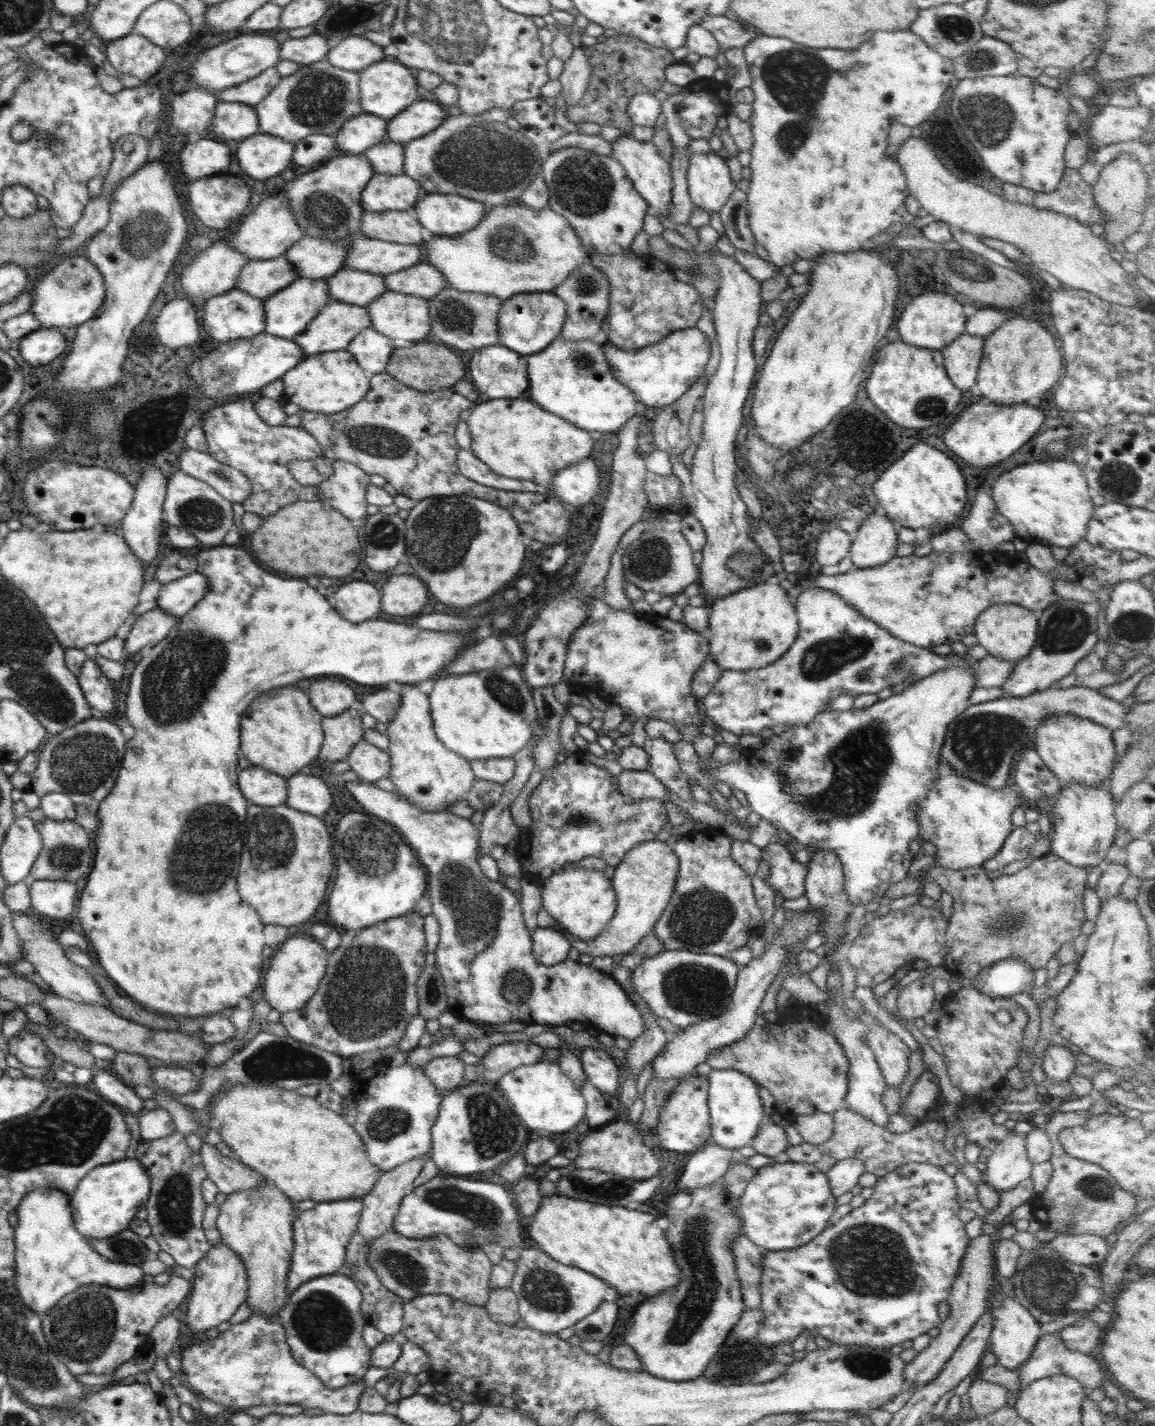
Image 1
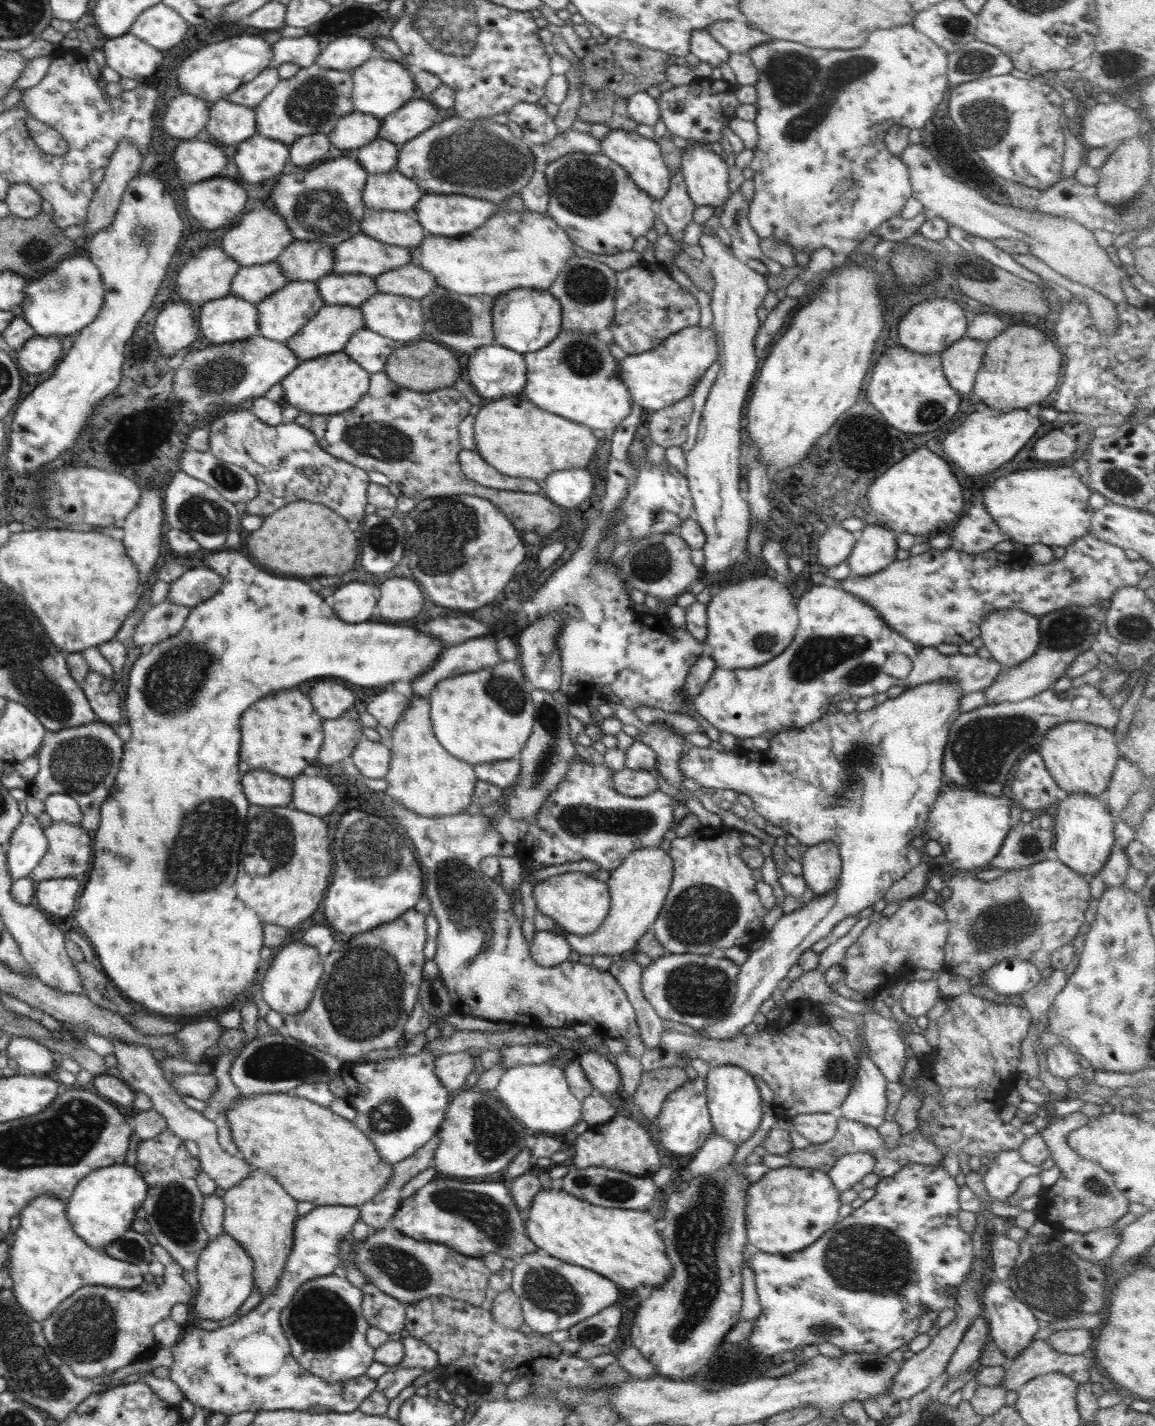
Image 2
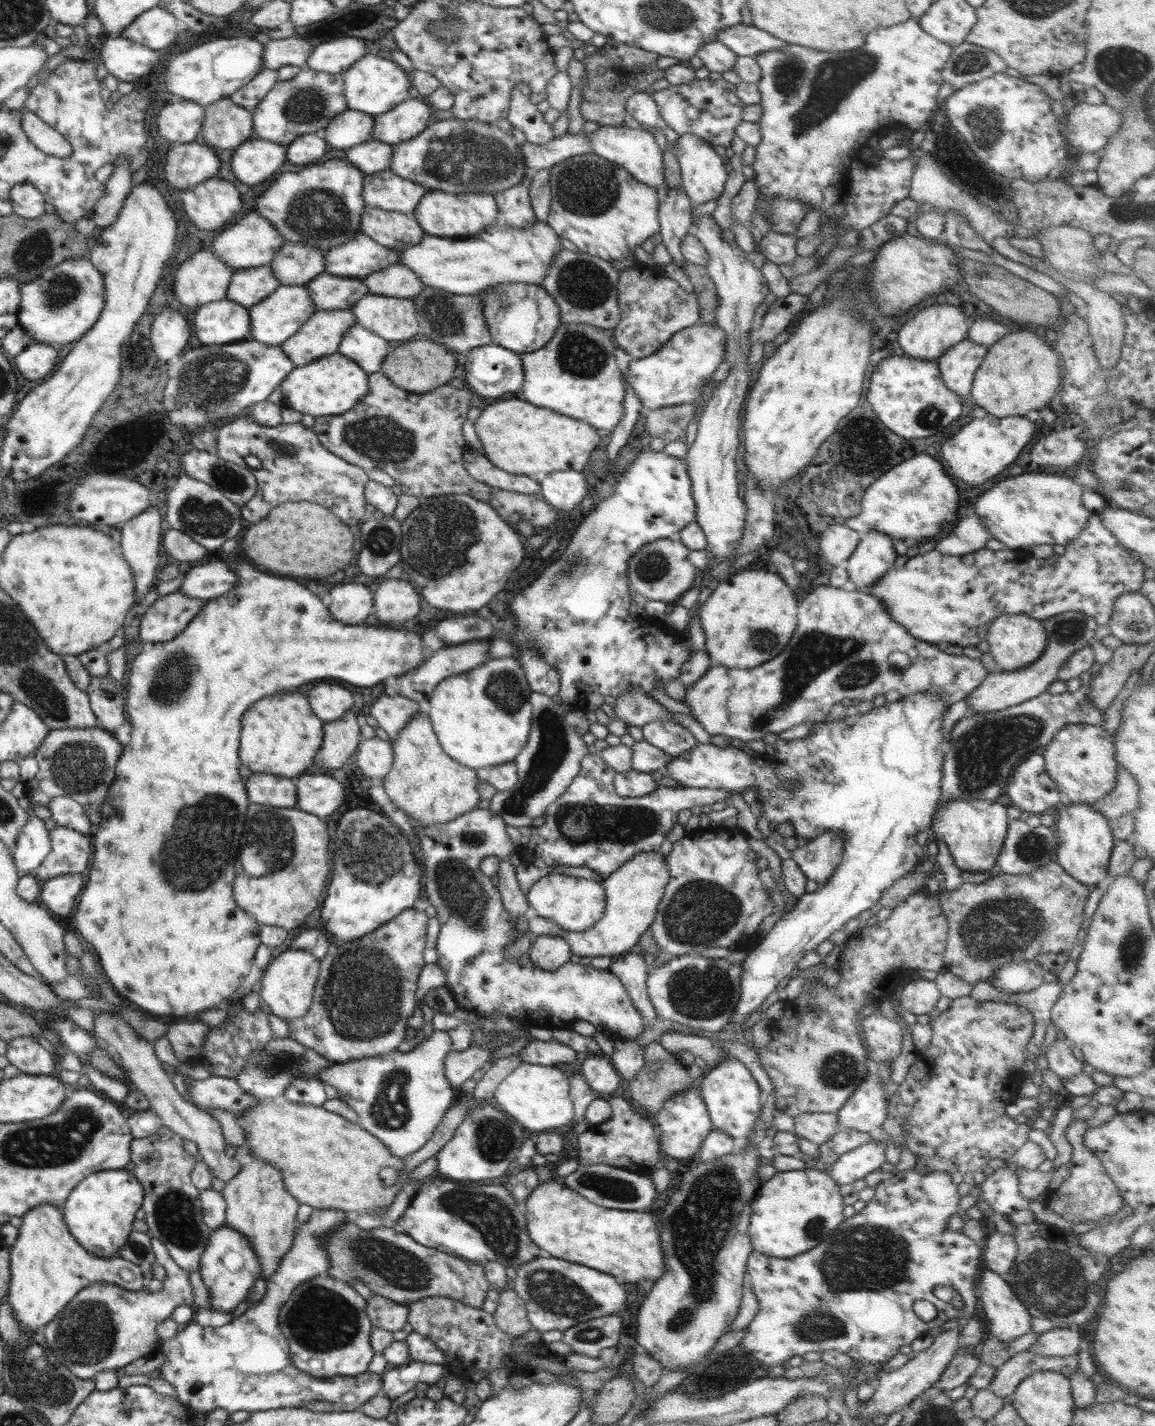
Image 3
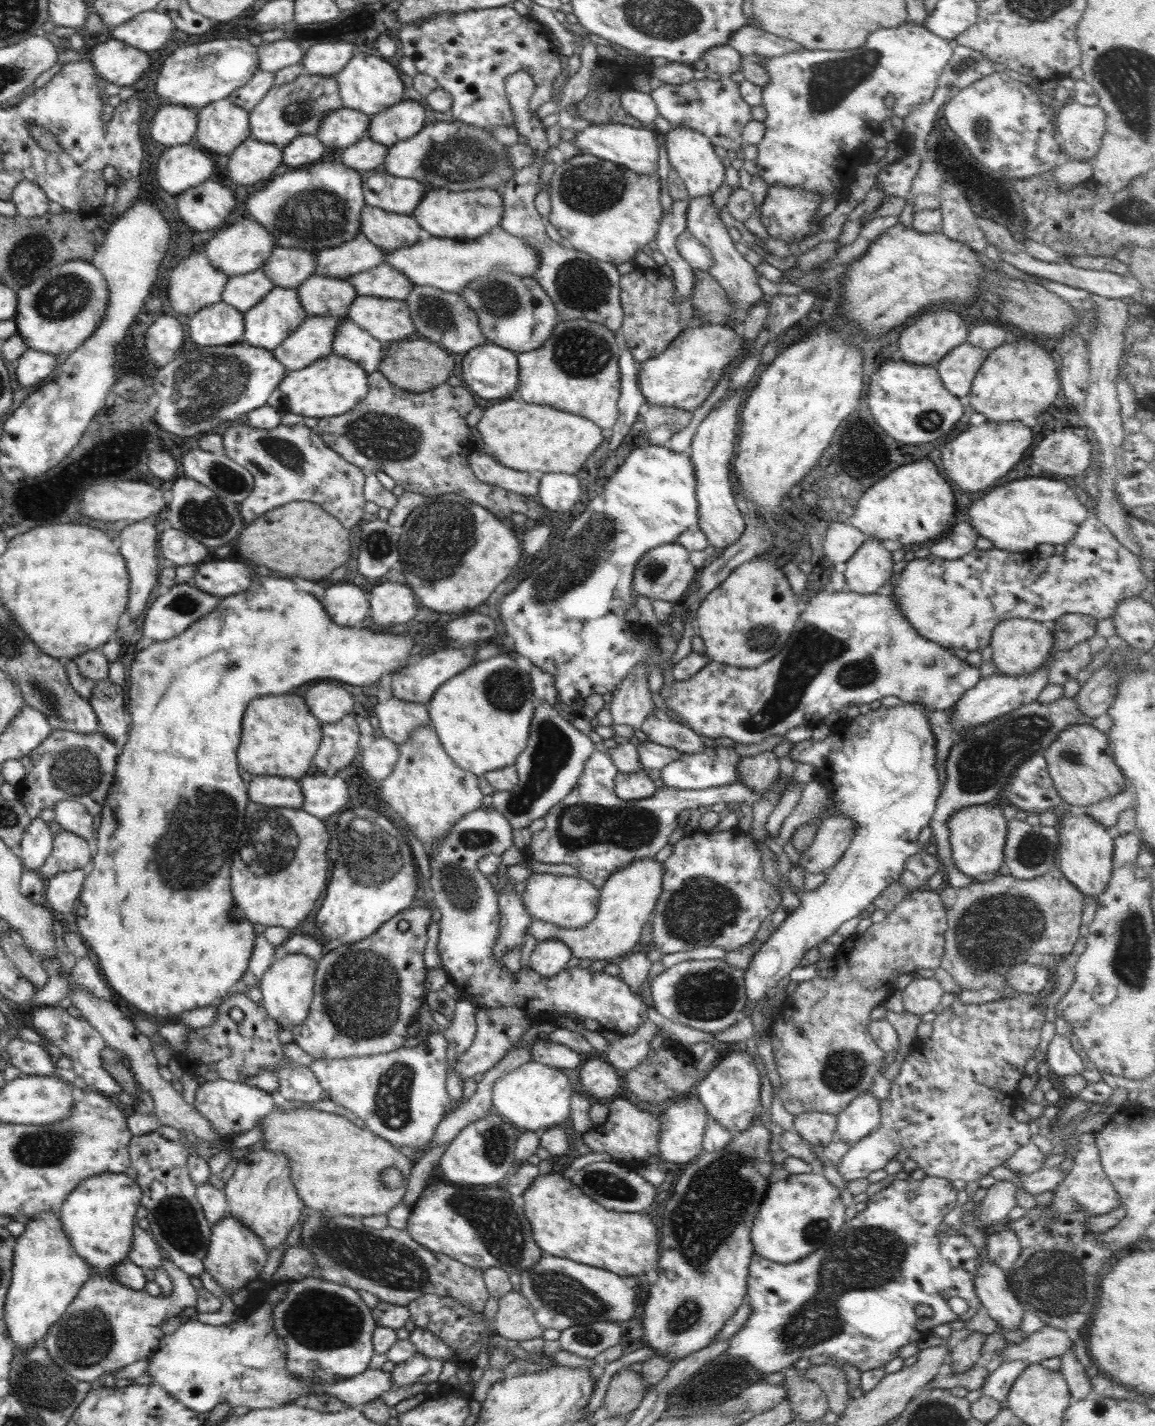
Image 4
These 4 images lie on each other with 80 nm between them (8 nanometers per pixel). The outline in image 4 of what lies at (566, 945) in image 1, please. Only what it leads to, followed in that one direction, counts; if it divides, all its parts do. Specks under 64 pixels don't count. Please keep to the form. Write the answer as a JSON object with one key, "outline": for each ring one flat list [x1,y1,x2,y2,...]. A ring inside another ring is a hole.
{"outline":[[559,940,538,941,530,956,529,966,542,976,555,977,568,966,572,955,566,943]]}

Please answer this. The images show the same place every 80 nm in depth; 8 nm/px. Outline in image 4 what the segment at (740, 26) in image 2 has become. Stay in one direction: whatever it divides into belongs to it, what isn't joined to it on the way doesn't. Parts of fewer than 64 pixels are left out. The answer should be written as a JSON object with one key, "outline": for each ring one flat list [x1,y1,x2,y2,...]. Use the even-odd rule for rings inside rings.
{"outline":[[746,24,739,28,727,42,735,48,743,57,752,57,762,54,770,58,782,56,794,51,806,49,801,44,782,36,776,36,770,32,757,29]]}

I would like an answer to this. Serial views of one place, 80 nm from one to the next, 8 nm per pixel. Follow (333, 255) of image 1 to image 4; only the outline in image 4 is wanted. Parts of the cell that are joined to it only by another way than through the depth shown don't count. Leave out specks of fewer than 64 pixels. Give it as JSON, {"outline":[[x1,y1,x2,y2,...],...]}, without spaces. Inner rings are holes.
{"outline":[[276,246,261,269,275,287,296,289,315,273,315,266,315,253,309,248]]}

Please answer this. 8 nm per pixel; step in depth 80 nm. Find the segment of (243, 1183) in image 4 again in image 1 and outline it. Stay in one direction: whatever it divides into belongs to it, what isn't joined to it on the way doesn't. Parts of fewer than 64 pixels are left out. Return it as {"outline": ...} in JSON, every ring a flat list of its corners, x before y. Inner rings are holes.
{"outline":[[267,1179,257,1188,228,1194,221,1204,216,1221,222,1236,221,1244,238,1254,246,1265,248,1298,245,1302,250,1309,254,1309,253,1314,280,1314,289,1298,286,1294,286,1277,290,1271,294,1247,292,1210,292,1200]]}

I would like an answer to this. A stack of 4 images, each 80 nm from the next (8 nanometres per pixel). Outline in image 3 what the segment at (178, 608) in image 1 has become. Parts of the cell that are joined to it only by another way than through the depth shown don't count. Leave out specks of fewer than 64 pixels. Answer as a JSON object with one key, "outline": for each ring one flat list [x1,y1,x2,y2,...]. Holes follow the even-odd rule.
{"outline":[[226,561,199,566,186,566,179,590,190,598,209,600,223,595,235,587,236,576,228,570]]}

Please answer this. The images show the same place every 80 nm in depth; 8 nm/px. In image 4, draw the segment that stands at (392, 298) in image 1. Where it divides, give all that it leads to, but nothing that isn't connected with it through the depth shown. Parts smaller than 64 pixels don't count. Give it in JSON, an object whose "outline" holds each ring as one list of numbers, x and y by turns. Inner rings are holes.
{"outline":[[356,296,346,317,380,342,408,340,417,331,406,302,390,298]]}

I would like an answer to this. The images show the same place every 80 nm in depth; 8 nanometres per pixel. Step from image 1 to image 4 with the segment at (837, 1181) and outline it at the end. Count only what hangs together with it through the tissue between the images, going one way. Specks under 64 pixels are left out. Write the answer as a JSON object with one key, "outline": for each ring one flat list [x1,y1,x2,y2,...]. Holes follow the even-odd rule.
{"outline":[[1018,993,1012,998,1006,998,1003,1001,989,1001,984,1004,964,1004,958,998,948,1007,937,1015,933,1021,933,1032,928,1039,915,1040,910,1054,904,1055,898,1059,894,1070,894,1080,890,1089,890,1094,886,1099,881,1100,881,1121,878,1128,868,1136,859,1140,856,1144,849,1147,849,1151,842,1157,839,1165,837,1166,838,1172,842,1178,848,1182,850,1180,858,1180,858,1178,867,1178,870,1172,882,1170,884,1166,890,1161,891,1158,900,1152,900,1148,904,1152,908,1152,908,1156,917,1162,918,1168,920,1167,927,1175,947,1178,948,1180,964,1180,966,1182,978,1181,983,1176,986,1176,992,1168,1006,1163,1007,1160,1025,1144,1031,1142,1031,1130,1029,1123,1018,1122,1013,1115,1015,1108,1020,1105,1024,1099,1024,1095,1019,1090,1019,1084,1026,1081,1024,1075,1024,1066,1029,1058,1035,1056,1036,1050,1040,1044,1042,1024,1048,1020,1044,1013,1044,1006,1041,1006,1037,1001,1037,996,1034,993]]}

